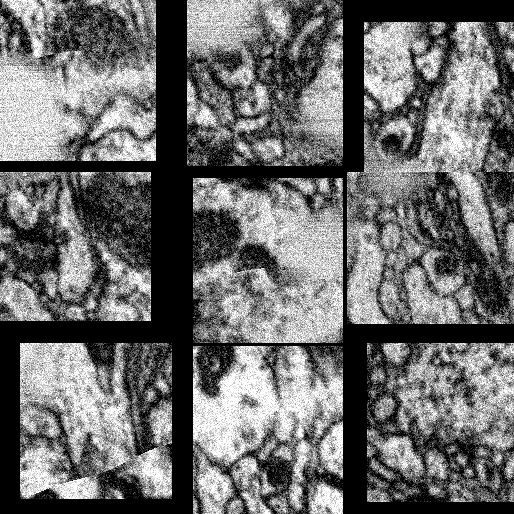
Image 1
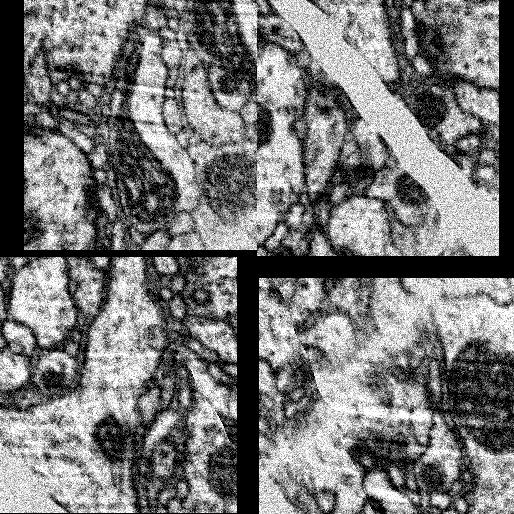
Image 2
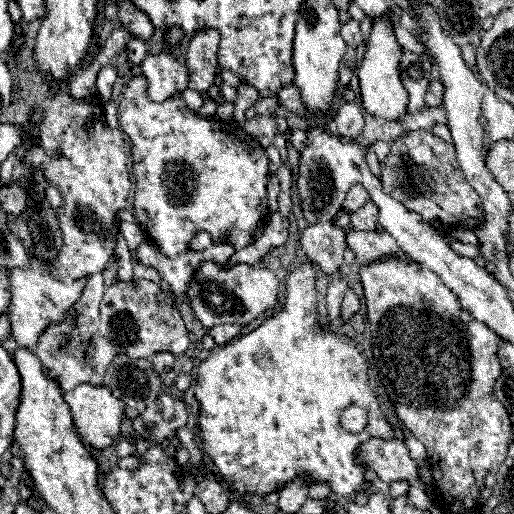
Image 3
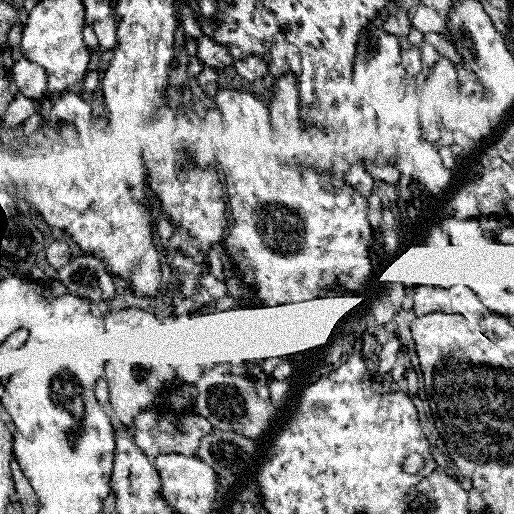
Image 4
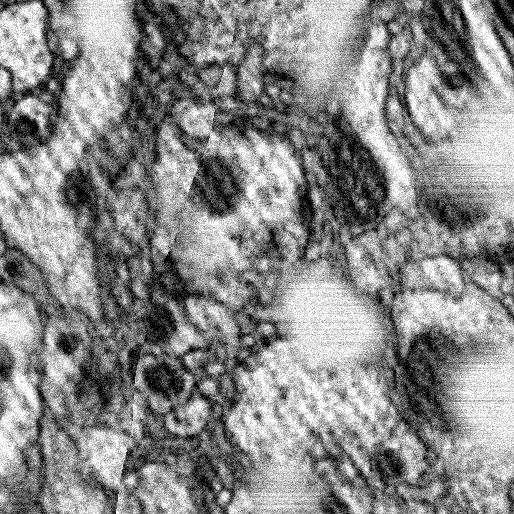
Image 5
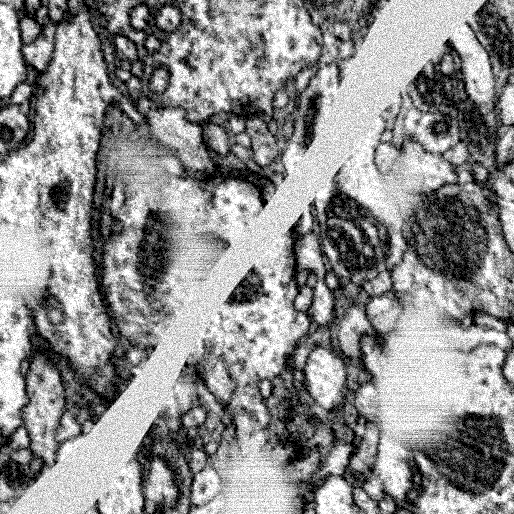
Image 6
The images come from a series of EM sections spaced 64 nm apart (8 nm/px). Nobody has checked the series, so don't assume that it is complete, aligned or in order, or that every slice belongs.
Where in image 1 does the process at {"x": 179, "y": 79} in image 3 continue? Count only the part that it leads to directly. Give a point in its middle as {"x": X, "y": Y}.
{"x": 396, "y": 453}

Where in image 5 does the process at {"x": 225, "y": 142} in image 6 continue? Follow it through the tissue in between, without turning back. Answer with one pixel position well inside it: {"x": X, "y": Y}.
{"x": 250, "y": 80}

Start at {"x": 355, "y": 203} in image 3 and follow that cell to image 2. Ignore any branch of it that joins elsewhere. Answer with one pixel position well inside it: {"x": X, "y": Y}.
{"x": 184, "y": 224}

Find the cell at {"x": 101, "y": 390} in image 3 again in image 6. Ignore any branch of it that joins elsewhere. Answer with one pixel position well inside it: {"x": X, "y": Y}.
{"x": 120, "y": 491}

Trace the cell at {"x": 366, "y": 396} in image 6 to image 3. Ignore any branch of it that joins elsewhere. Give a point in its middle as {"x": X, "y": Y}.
{"x": 336, "y": 294}

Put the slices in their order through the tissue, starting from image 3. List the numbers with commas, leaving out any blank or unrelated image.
3, 4, 5, 2, 1, 6

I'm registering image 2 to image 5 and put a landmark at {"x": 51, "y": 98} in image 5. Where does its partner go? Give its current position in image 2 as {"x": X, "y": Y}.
{"x": 77, "y": 351}

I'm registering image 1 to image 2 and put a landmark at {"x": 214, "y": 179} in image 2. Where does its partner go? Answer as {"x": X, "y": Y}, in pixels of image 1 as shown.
{"x": 66, "y": 31}

